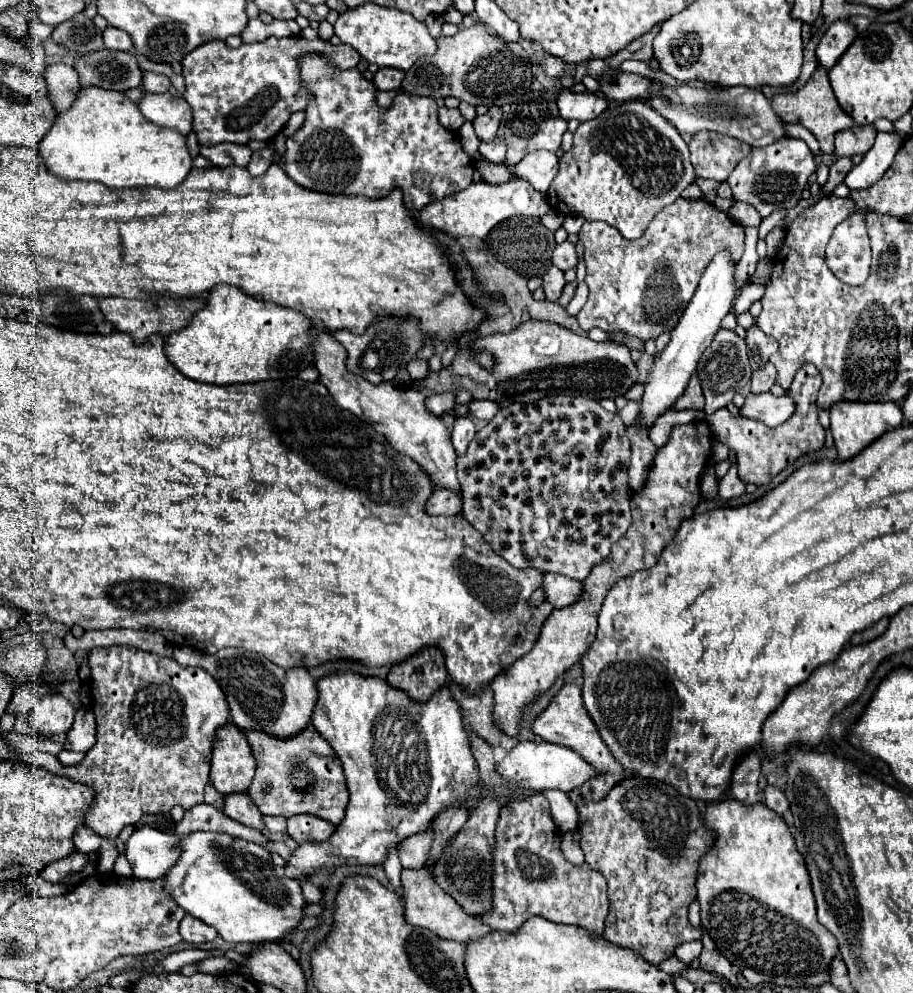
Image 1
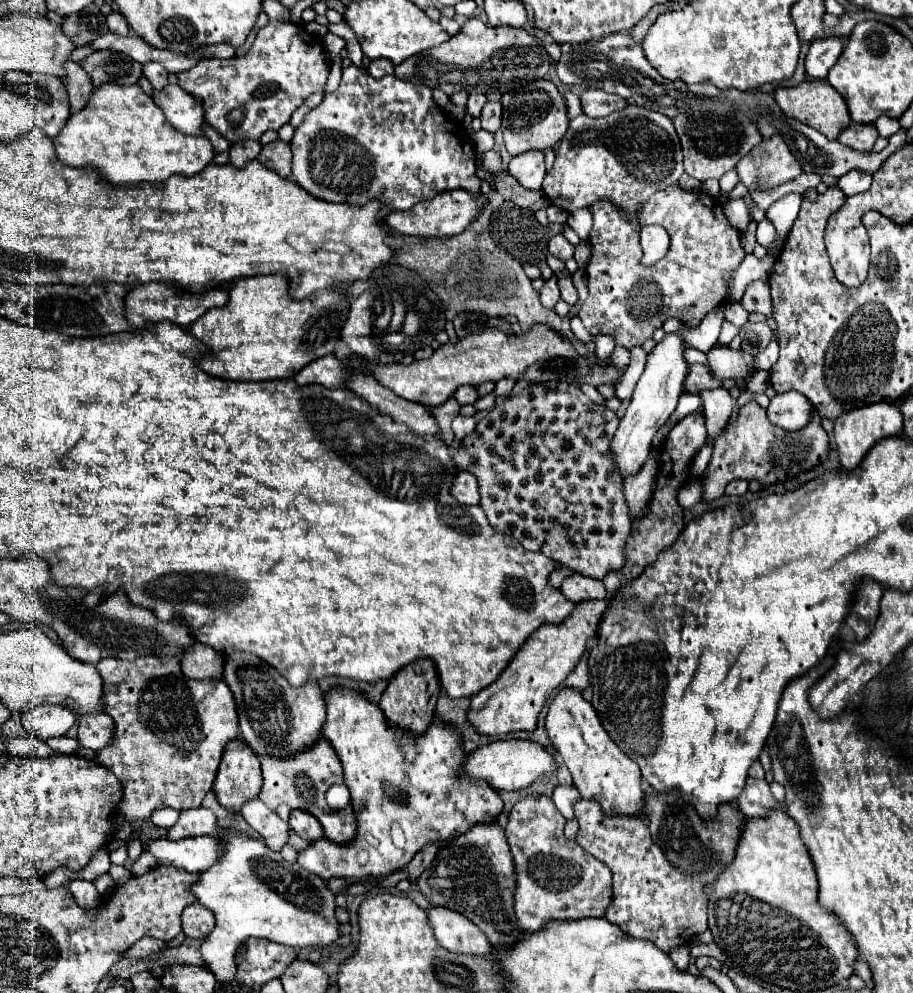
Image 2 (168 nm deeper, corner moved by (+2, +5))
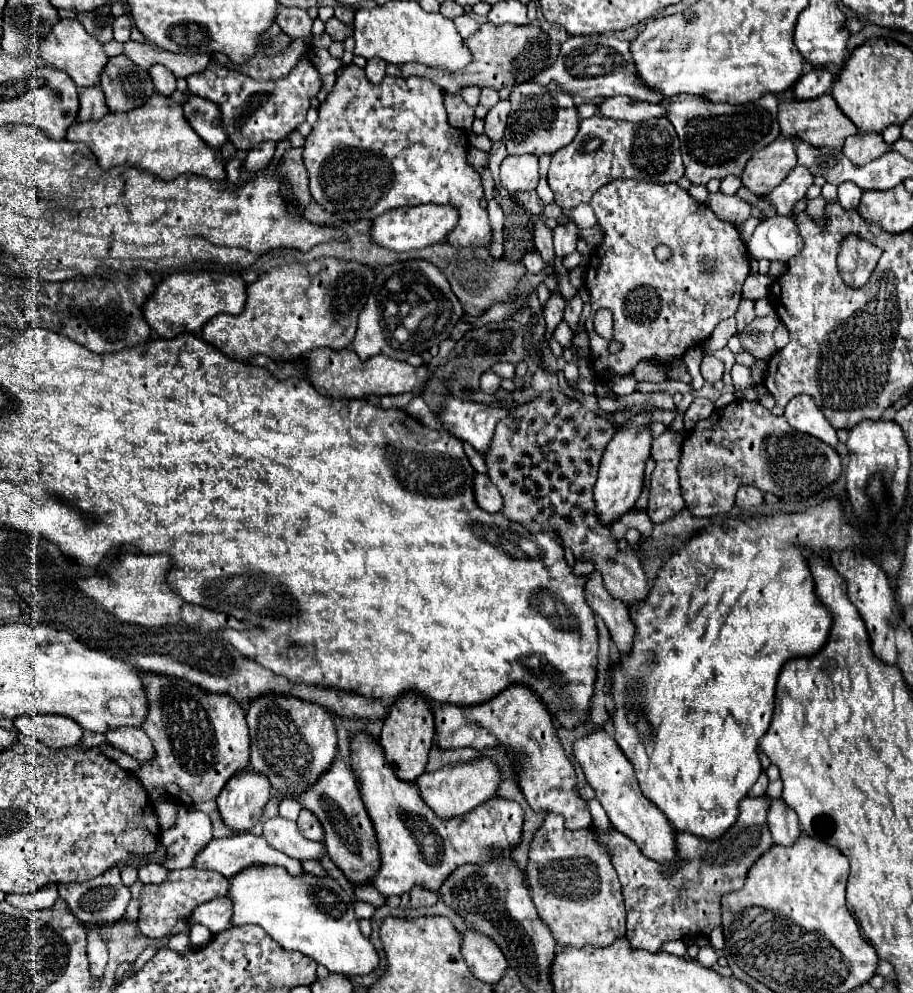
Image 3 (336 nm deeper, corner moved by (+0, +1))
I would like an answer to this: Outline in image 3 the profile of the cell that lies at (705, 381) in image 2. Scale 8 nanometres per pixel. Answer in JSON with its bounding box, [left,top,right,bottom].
[700,357,724,383]

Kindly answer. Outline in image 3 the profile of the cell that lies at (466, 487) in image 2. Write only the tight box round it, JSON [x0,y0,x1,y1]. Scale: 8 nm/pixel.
[474,475,502,513]

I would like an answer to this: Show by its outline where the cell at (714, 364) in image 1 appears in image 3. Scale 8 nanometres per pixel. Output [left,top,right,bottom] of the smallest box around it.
[732,365,752,389]

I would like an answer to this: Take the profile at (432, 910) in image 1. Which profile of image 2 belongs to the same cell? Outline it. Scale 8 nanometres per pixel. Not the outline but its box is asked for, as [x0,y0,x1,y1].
[426,907,494,957]

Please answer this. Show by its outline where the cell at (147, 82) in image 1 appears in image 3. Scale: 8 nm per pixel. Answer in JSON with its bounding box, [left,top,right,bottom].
[148,65,176,97]

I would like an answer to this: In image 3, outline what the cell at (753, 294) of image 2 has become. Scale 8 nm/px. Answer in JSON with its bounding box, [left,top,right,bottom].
[734,299,756,333]

